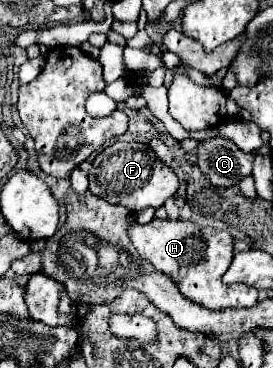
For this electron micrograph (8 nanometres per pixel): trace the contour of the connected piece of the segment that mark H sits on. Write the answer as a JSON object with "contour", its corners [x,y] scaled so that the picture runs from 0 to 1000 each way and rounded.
{"contour":[[[560,595],[553,606],[487,606],[465,622],[465,639],[487,671],[524,704],[538,704],[575,736],[626,747],[656,791],[758,834],[758,840],[824,840],[824,834],[919,834],[941,823],[941,791],[905,774],[817,774],[810,753],[839,731],[853,704],[853,644],[832,628],[795,628],[780,617],[729,617],[707,601],[663,595]]]}

